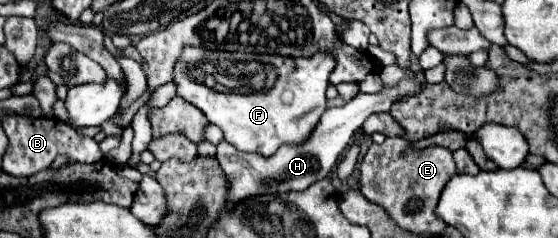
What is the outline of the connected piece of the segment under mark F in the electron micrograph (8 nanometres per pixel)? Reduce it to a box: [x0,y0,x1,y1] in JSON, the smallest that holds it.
[174,48,334,158]

